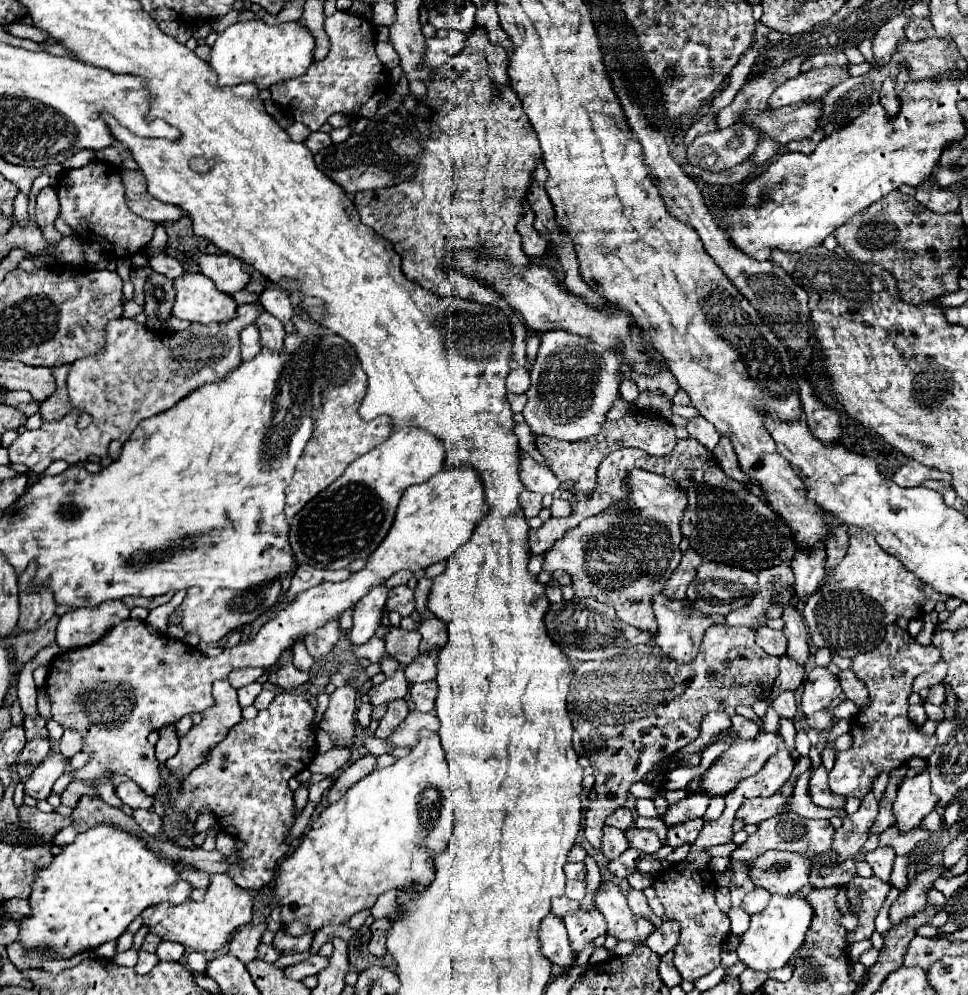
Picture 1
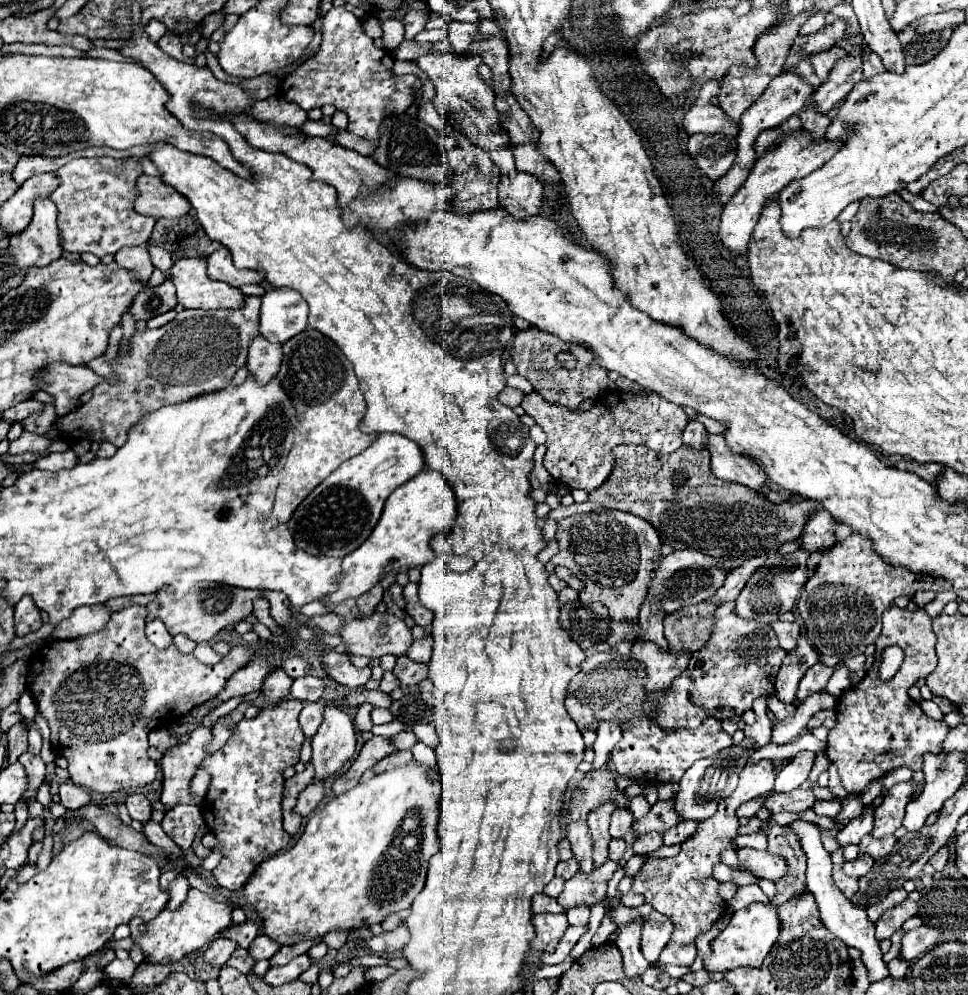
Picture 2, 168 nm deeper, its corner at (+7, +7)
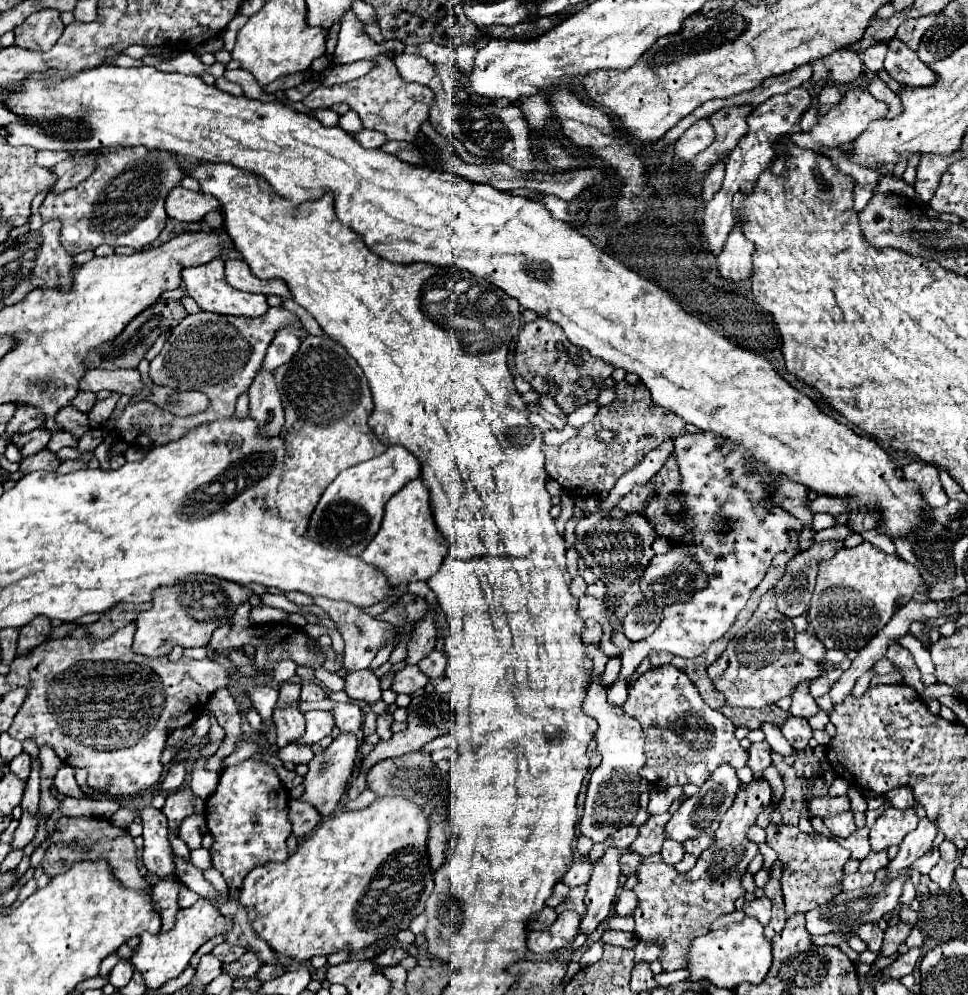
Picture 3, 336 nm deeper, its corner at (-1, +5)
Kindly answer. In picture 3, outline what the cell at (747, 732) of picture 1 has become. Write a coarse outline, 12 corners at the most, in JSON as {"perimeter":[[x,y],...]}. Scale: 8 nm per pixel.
{"perimeter":[[654,667],[624,713],[646,733],[640,777],[700,787],[748,751],[688,675]]}

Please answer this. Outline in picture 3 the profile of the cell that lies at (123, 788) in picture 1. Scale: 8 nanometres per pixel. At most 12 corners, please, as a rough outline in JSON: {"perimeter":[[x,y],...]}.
{"perimeter":[[142,807],[144,865],[166,877],[174,873],[168,823],[160,809]]}

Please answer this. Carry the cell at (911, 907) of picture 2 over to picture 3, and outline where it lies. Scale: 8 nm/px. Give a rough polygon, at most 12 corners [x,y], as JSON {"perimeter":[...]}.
{"perimeter":[[904,921],[884,931],[882,955],[892,955],[906,941],[910,925]]}

